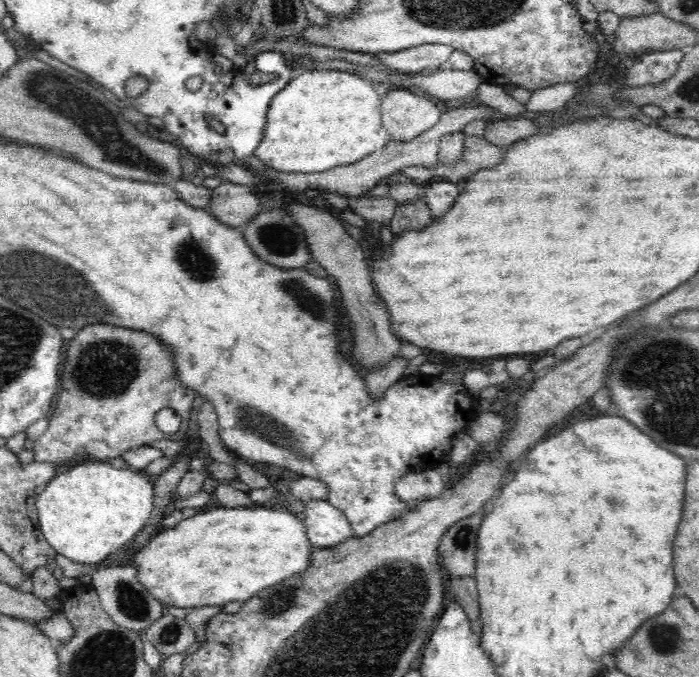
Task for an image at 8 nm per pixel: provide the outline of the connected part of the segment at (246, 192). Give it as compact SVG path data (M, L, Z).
M224 181L212 189L208 210L222 224L243 228L259 213L260 198L249 186Z

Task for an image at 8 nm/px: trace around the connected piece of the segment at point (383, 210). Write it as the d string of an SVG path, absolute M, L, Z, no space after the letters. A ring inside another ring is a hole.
M364 195L361 196L348 196L346 197L348 201L348 210L355 212L356 214L362 216L366 221L378 222L378 224L389 225L394 216L394 212L397 208L397 202L390 198L389 196L373 196L371 198Z

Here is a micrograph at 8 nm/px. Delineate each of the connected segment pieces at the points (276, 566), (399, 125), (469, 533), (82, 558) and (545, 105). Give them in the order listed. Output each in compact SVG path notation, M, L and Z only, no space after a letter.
M260 505L252 508L219 507L182 520L176 528L163 529L135 554L138 581L157 601L176 608L223 606L228 602L246 602L260 590L280 584L309 568L311 543L303 520L290 511L268 510Z
M390 88L381 98L381 117L391 140L408 142L432 128L442 114L436 101L402 88Z
M481 512L464 518L456 522L440 539L440 562L452 577L475 575L476 542L484 518Z
M106 460L89 461L87 463L77 463L72 468L69 468L67 472L56 475L48 484L45 486L44 491L37 495L36 500L36 511L37 511L37 522L40 526L40 531L44 535L44 539L50 544L50 547L58 554L74 560L74 562L80 562L82 564L95 564L100 563L110 554L121 552L123 549L126 550L128 546L134 541L134 538L146 527L146 523L150 521L154 504L154 487L153 480L146 475L143 471L136 471L132 469L116 469L106 463Z
M574 83L556 84L532 92L531 97L525 104L528 112L553 113L570 104L577 94L578 88Z

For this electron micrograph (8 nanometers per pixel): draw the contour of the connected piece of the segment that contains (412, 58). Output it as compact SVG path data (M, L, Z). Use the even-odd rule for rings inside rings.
M424 44L408 48L396 53L379 53L384 68L390 68L400 73L416 73L426 68L434 68L444 64L455 52L455 49L440 44Z

